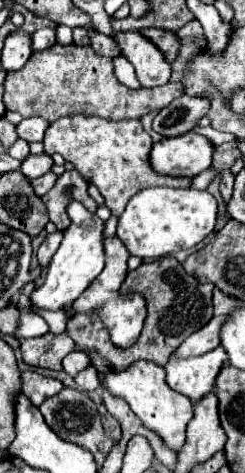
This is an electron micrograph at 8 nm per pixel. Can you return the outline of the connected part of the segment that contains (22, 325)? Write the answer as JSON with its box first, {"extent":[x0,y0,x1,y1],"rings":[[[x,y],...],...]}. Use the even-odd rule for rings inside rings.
{"extent":[16,295,48,339],"rings":[[[20,295],[20,299],[18,299],[18,311],[20,311],[20,319],[18,319],[16,331],[17,338],[28,339],[28,337],[38,337],[38,335],[48,333],[46,321],[38,313],[32,311],[30,297]]]}

